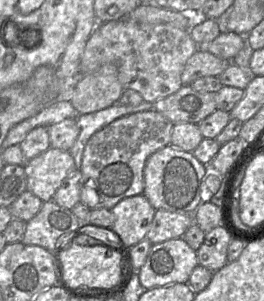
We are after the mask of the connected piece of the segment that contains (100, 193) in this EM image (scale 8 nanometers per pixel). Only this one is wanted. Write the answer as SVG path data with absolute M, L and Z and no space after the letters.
M144 111L118 118L92 135L81 161L80 202L90 209L112 209L124 198L143 194L145 163L153 153L170 145L173 127L174 124L162 114Z

